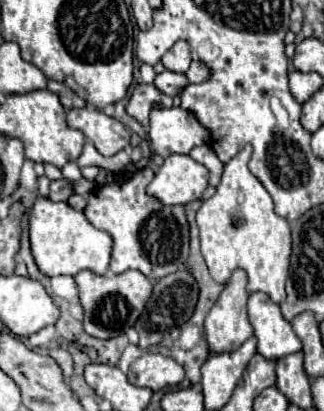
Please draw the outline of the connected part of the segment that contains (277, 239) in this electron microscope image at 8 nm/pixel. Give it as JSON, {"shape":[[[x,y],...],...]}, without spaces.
{"shape":[[[251,146],[243,148],[231,162],[225,164],[221,182],[217,186],[215,196],[205,200],[197,212],[197,226],[201,232],[201,252],[205,256],[205,262],[209,266],[209,272],[215,282],[227,284],[231,274],[237,268],[243,268],[249,276],[247,292],[265,292],[275,304],[281,304],[285,300],[285,280],[289,274],[289,256],[291,256],[291,230],[289,222],[283,220],[273,212],[273,200],[269,192],[263,188],[263,184],[249,172],[247,162],[251,160]]]}

